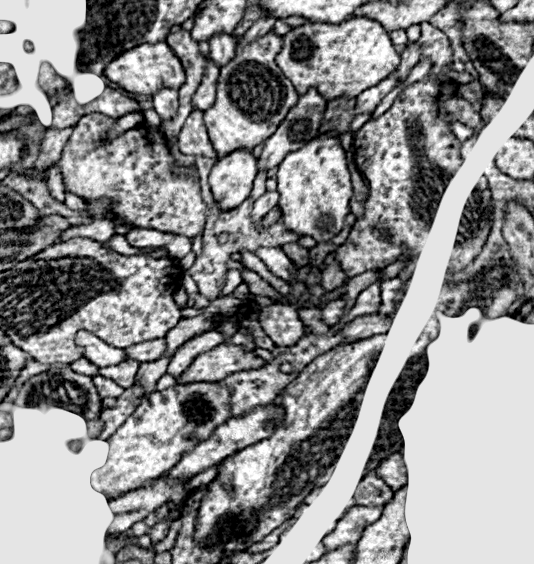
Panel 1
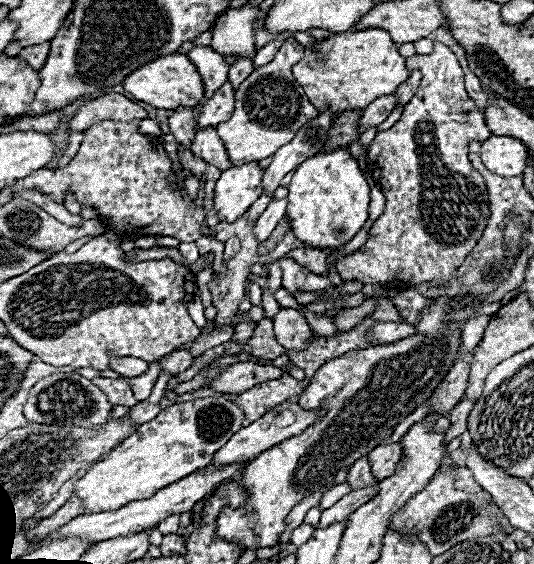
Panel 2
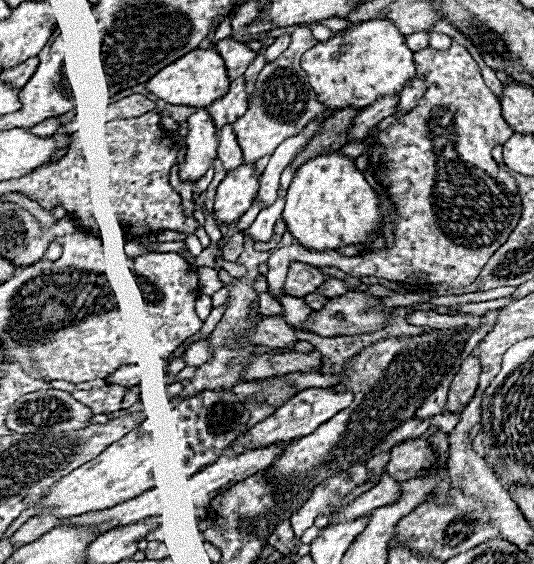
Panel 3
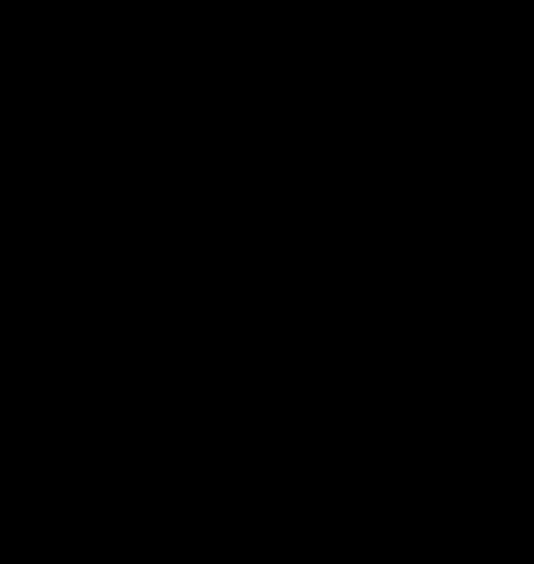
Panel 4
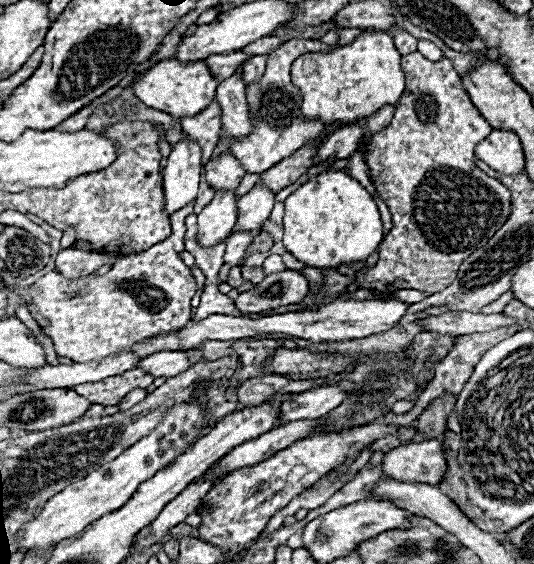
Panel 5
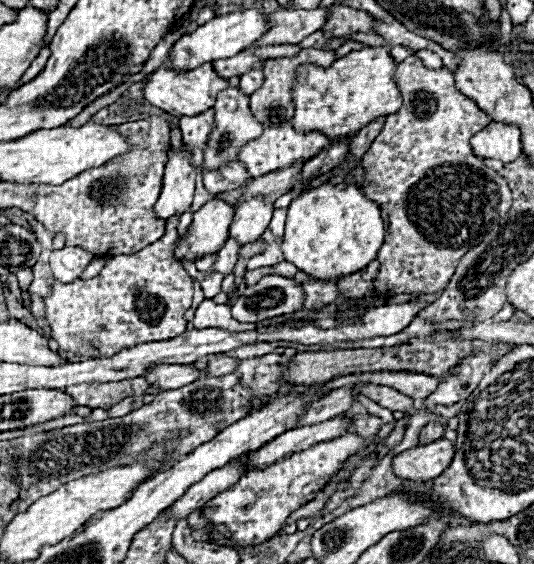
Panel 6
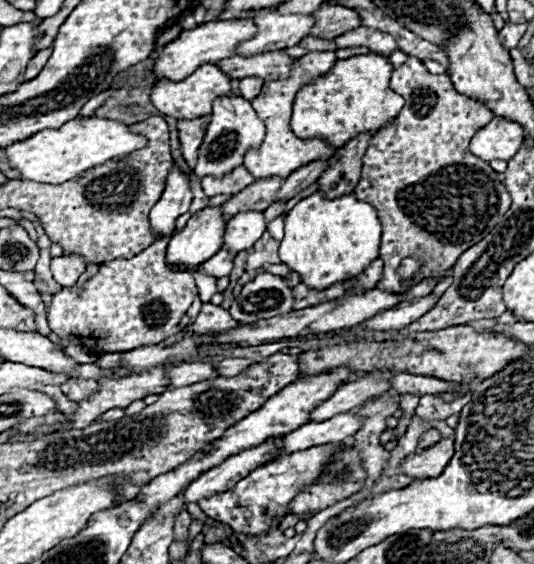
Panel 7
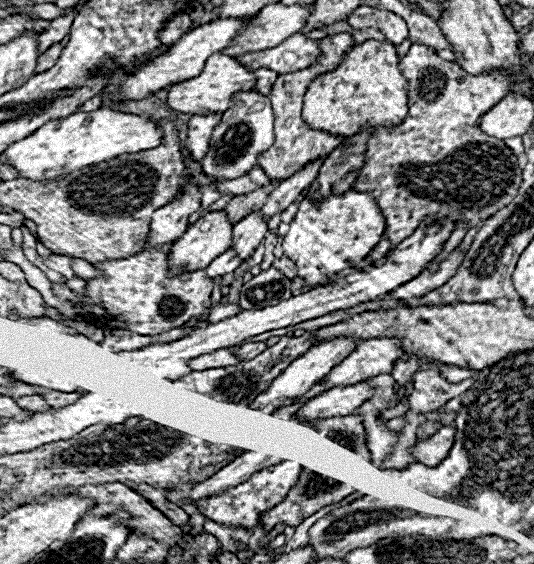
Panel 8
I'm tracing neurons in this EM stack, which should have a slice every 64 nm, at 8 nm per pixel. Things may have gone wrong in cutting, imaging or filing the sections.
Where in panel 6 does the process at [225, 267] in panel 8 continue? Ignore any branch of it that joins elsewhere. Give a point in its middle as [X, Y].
[228, 256]

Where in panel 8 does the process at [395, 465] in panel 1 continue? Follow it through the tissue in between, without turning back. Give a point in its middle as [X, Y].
[430, 453]

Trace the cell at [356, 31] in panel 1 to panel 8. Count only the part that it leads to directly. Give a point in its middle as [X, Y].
[365, 88]

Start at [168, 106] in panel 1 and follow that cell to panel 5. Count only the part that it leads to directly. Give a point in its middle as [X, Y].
[184, 166]

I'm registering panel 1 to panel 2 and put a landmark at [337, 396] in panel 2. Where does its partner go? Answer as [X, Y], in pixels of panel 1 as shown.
[330, 393]

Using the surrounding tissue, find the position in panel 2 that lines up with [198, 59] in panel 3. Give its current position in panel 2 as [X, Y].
[173, 65]

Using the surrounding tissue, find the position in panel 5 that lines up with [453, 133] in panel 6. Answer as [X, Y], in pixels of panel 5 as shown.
[454, 137]

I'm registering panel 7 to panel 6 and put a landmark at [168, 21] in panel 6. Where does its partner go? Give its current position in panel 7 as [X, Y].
[168, 21]

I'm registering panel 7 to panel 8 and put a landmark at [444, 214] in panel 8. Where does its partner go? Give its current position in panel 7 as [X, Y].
[430, 236]

